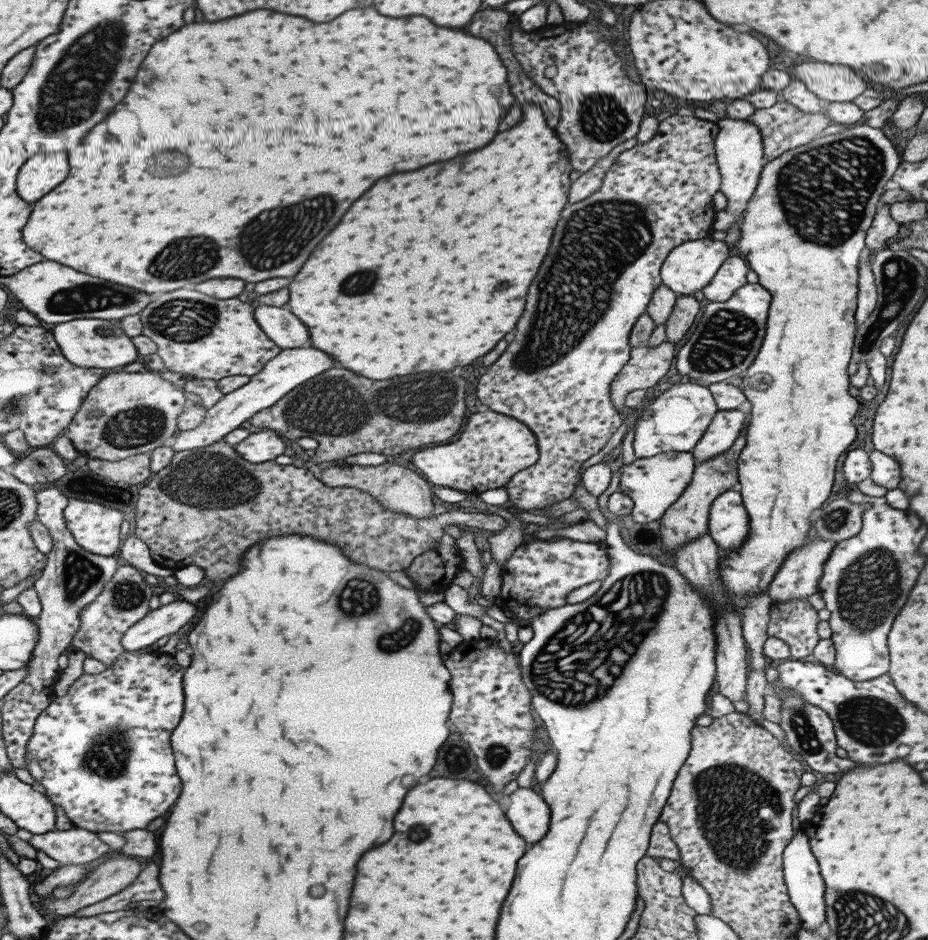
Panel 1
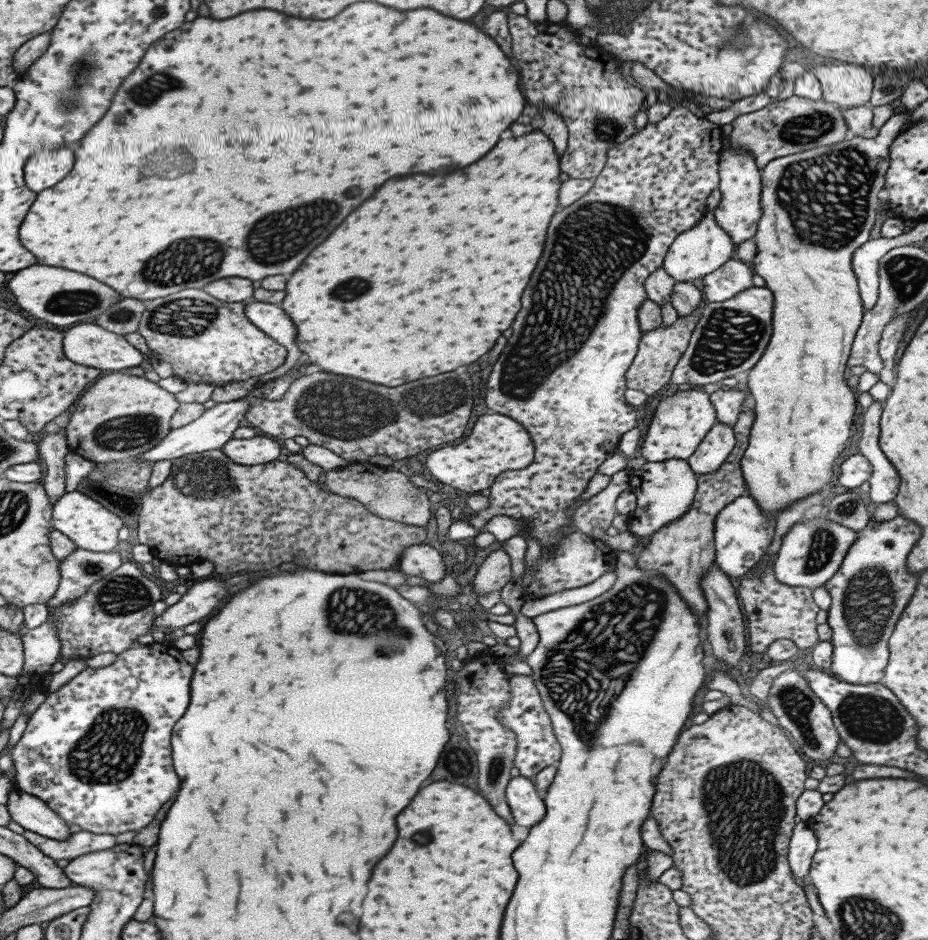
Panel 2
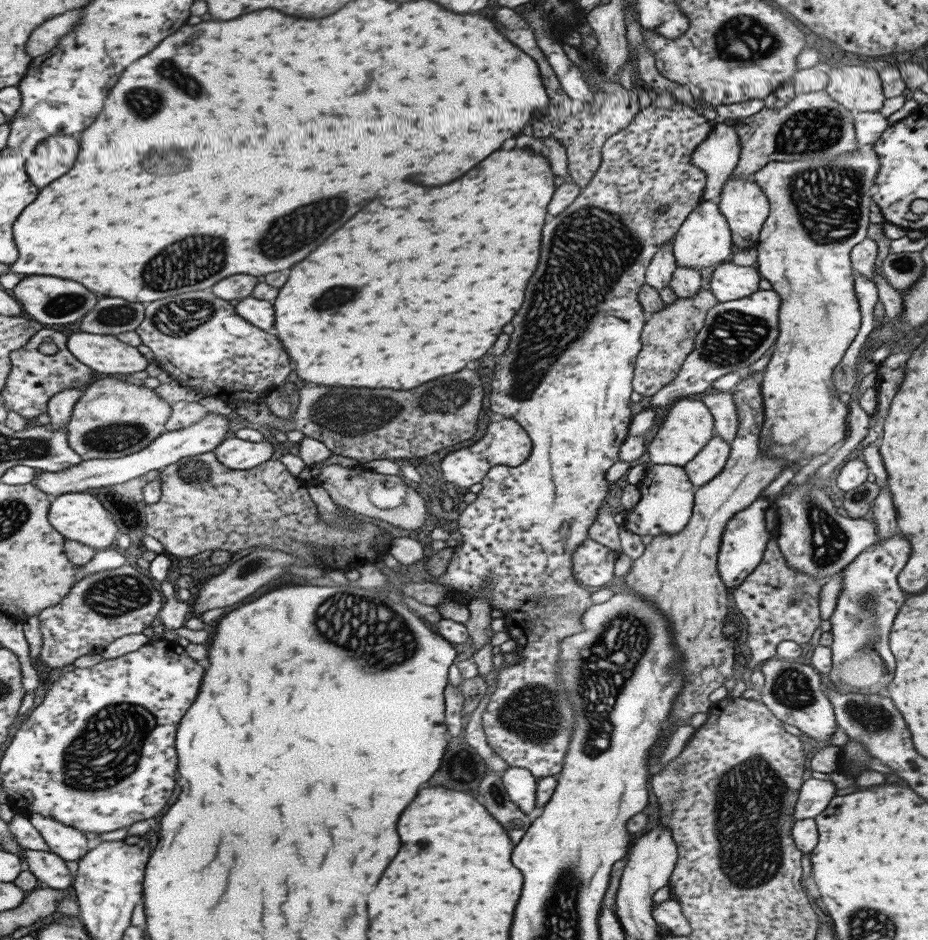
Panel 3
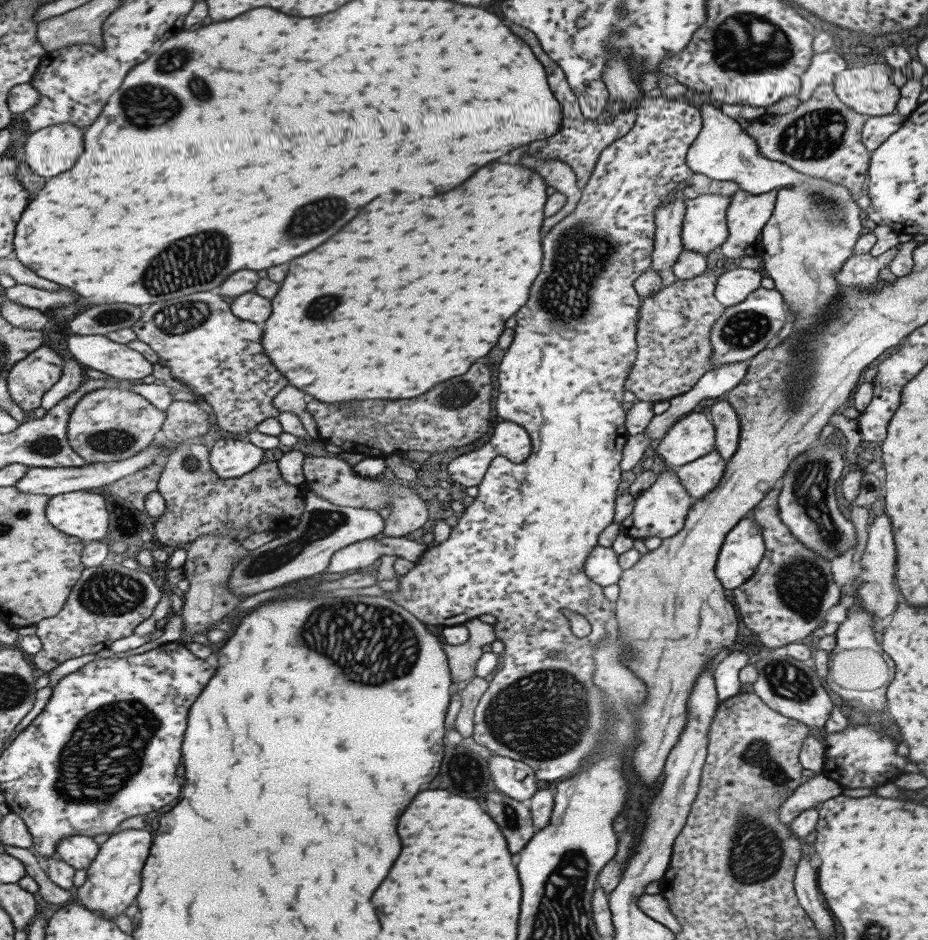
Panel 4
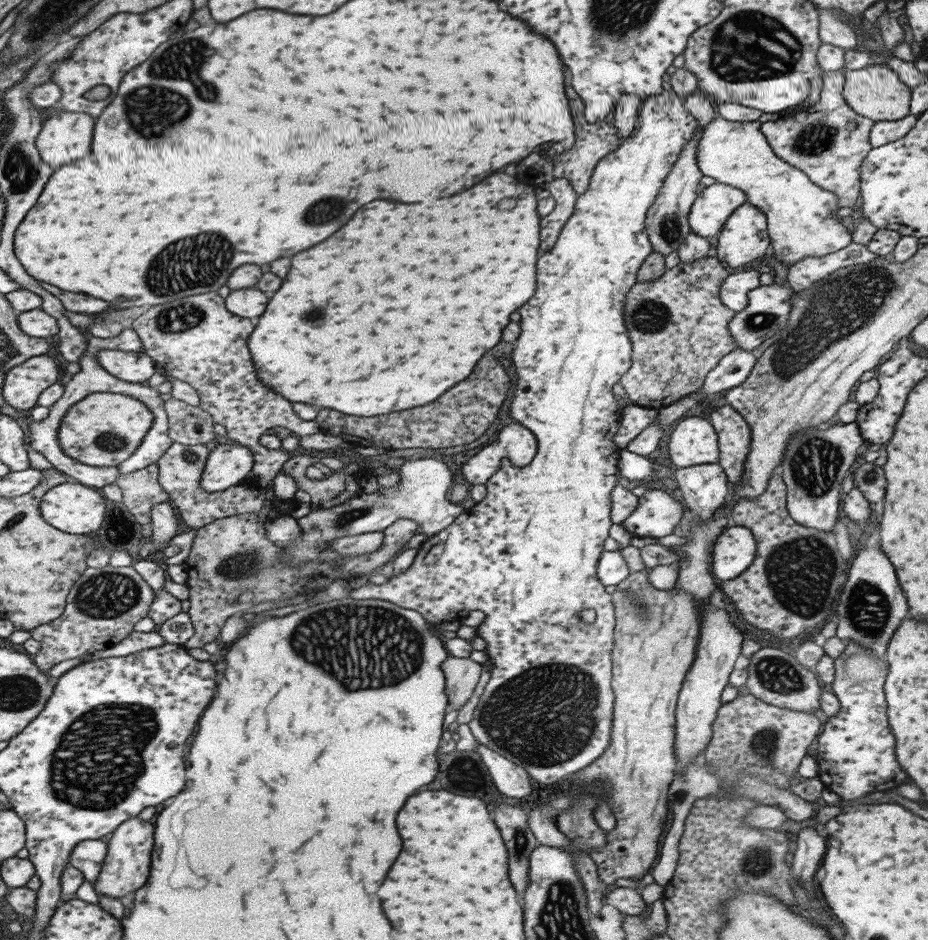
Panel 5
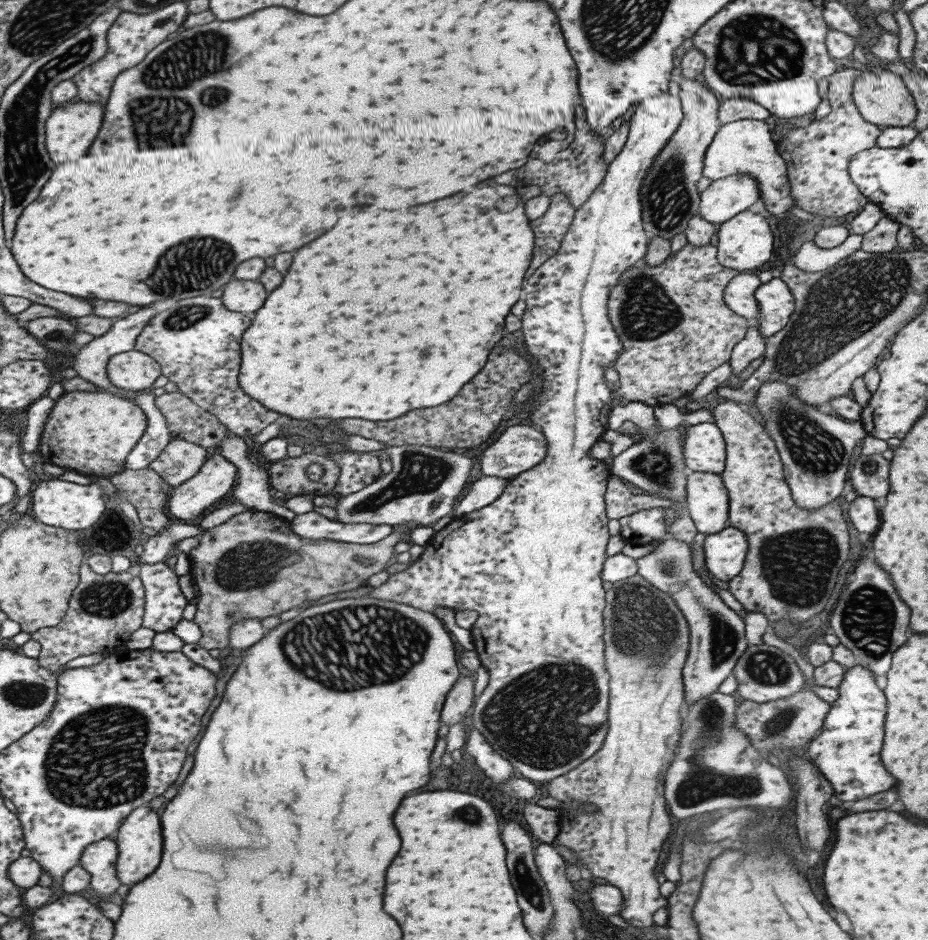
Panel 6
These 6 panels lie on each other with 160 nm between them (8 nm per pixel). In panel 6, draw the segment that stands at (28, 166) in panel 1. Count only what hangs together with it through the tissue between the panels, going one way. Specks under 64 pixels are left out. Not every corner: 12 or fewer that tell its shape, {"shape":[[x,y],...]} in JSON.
{"shape":[[59,104],[44,122],[44,147],[59,164],[83,156],[103,105]]}

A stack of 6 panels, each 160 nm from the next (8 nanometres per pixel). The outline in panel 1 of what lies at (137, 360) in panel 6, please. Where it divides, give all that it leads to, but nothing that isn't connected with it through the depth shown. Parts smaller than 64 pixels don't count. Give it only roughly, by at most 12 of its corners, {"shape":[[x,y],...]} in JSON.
{"shape":[[78,318],[49,327],[75,366],[117,368],[136,348],[116,321]]}

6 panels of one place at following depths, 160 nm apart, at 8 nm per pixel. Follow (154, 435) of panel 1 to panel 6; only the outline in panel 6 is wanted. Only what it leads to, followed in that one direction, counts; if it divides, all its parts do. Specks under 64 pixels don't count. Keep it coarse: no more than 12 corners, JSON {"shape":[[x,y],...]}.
{"shape":[[71,391],[41,431],[42,463],[107,478],[146,416],[113,393]]}

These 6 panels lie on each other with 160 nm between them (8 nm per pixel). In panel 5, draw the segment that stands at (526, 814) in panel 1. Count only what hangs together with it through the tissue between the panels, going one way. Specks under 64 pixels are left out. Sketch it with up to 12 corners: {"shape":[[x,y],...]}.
{"shape":[[477,743],[493,786],[509,796],[531,792],[530,776]]}

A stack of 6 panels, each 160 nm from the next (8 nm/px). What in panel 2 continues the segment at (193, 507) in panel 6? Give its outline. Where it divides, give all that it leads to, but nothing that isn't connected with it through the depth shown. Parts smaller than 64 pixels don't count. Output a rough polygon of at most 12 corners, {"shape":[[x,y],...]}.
{"shape":[[260,435],[232,438],[220,450],[241,466],[275,461],[277,442]]}

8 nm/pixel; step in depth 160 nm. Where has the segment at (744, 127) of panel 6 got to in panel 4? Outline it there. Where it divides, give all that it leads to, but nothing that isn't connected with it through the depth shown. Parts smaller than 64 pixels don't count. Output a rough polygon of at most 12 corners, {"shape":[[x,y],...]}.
{"shape":[[699,104],[685,164],[776,194],[765,274],[813,331],[865,224],[850,190],[763,158]]}

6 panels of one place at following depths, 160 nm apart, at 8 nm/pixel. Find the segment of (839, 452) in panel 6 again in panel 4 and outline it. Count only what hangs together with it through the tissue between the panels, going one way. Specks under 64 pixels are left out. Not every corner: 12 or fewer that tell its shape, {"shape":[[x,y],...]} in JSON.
{"shape":[[837,445],[791,461],[776,498],[781,523],[829,561],[859,535],[833,488]]}

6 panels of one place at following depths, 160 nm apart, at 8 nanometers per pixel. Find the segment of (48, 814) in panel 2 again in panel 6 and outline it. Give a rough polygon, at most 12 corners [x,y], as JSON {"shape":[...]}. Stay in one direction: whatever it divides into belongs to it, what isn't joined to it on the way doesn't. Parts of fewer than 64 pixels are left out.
{"shape":[[101,839],[83,849],[96,900],[116,899],[117,845]]}

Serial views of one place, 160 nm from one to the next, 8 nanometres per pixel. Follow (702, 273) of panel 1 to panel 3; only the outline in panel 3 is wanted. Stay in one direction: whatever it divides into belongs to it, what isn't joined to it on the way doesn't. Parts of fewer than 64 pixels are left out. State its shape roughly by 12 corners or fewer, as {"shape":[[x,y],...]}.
{"shape":[[701,200],[675,232],[676,266],[699,270],[730,259],[730,230]]}

